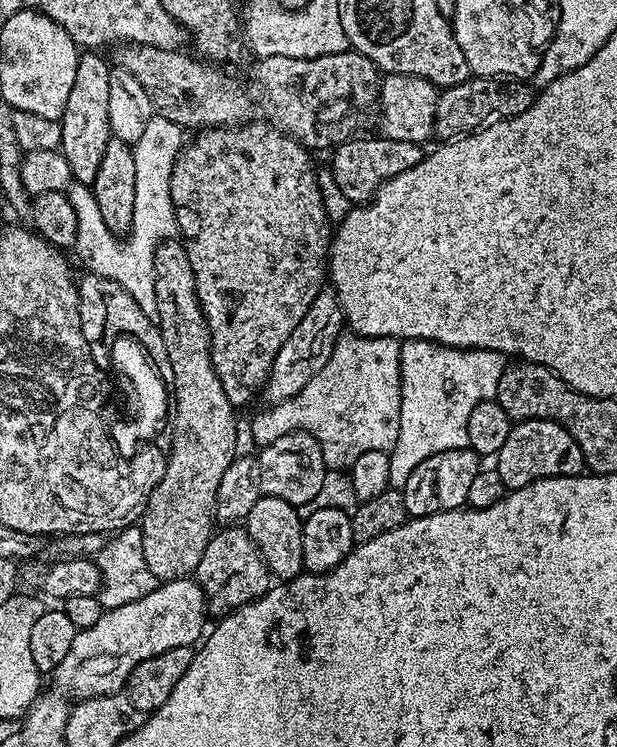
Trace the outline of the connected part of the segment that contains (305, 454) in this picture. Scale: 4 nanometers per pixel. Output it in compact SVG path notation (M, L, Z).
M291 432L278 438L278 442L263 445L259 452L260 457L254 460L254 475L261 493L297 506L311 505L318 490L322 490L322 478L326 471L319 442L308 432Z

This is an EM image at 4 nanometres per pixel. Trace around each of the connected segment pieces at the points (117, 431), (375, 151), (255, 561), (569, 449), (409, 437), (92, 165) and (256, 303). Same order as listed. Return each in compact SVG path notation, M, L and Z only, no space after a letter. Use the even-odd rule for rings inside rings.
M117 336L111 339L110 366L114 376L126 396L126 404L133 411L130 418L111 423L109 435L117 453L131 458L138 447L151 436L154 428L167 417L170 410L170 392L168 386L157 376L148 356L141 350L141 344L132 336Z
M349 138L335 145L332 156L332 180L336 188L348 202L360 202L375 196L376 190L388 180L400 173L412 169L419 160L424 159L426 152L414 142L398 142L397 140L356 140ZM336 152L336 153L335 153ZM364 196L364 197L363 197Z
M224 526L213 531L208 539L206 550L202 550L202 558L198 562L194 579L204 592L206 608L216 618L223 618L236 608L258 599L270 587L270 573L266 562L260 556L256 544L250 538L247 527Z
M521 420L513 423L510 438L506 438L502 450L494 457L494 467L496 473L502 478L505 489L515 490L524 488L527 484L533 484L536 480L545 480L555 476L581 475L585 471L586 465L578 442L574 442L574 438L562 425L556 424L553 420Z
M406 340L400 345L400 429L398 442L392 447L389 462L389 482L391 487L403 489L406 478L418 466L418 462L426 462L434 454L442 454L446 450L458 450L468 447L466 438L466 422L470 422L470 410L483 400L495 400L498 390L498 378L502 378L506 367L503 352L486 350L485 348L447 348L444 344L436 344L433 340Z
M88 50L81 55L78 70L74 70L74 86L70 98L66 98L66 110L60 116L62 142L59 152L70 162L70 174L77 185L91 186L102 154L114 137L110 126L110 74L112 68L100 57L96 50Z
M249 123L247 126L225 126L222 128L205 128L197 131L192 141L183 145L173 163L170 174L170 198L176 210L176 226L186 254L190 258L190 270L194 274L194 286L204 322L208 327L208 346L212 355L212 365L216 371L218 382L222 382L222 390L226 390L226 398L234 406L248 404L252 395L263 389L264 381L272 371L272 363L286 338L302 322L310 302L322 291L326 280L326 265L330 251L330 224L328 228L328 212L324 209L324 196L320 193L320 184L316 181L316 172L312 169L309 149L292 139L291 136L269 126L267 123Z

